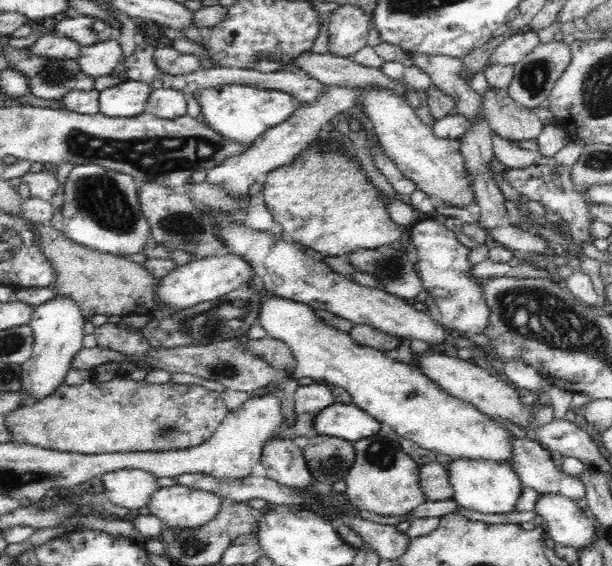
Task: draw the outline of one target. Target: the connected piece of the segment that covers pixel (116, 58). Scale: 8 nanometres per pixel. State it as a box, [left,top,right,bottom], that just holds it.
[78,39,123,78]

